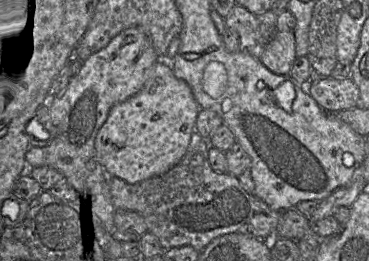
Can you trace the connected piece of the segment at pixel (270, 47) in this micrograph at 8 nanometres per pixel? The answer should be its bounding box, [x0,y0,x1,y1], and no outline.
[260,31,296,75]

